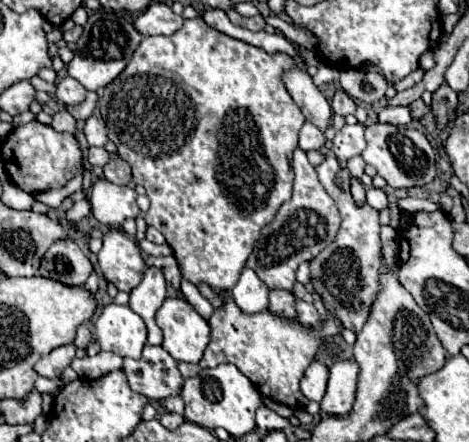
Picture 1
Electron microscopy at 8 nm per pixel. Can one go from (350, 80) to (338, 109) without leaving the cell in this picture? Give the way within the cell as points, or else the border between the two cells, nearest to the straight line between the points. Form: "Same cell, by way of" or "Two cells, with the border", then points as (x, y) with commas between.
Two cells, with the border (337, 87), (340, 87), (343, 91), (345, 91), (347, 95), (349, 95), (350, 98), (356, 100), (356, 102), (359, 104)

